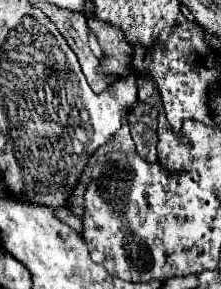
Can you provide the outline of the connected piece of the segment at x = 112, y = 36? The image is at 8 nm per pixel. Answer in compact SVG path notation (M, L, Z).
M88 18L88 26L90 30L96 34L98 38L98 44L104 52L104 62L100 64L102 72L106 76L122 76L122 74L132 74L130 70L130 56L132 56L132 48L128 46L124 34L110 26L110 24L104 24L96 18Z

